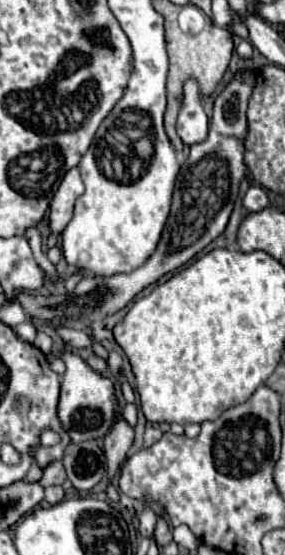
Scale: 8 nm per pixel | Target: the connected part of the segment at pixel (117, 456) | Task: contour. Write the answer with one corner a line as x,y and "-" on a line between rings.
124,418
116,420
108,436
104,438
104,454
108,462
108,478
112,480
122,462
126,460
126,452
132,446
134,440
134,430
124,422

